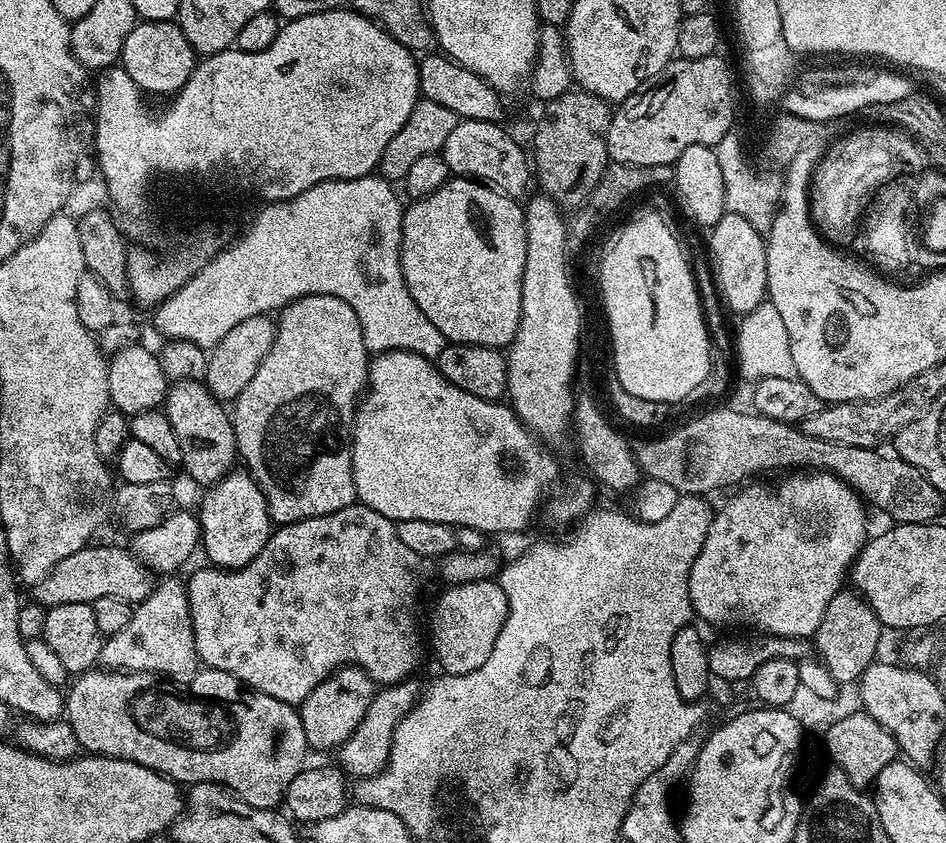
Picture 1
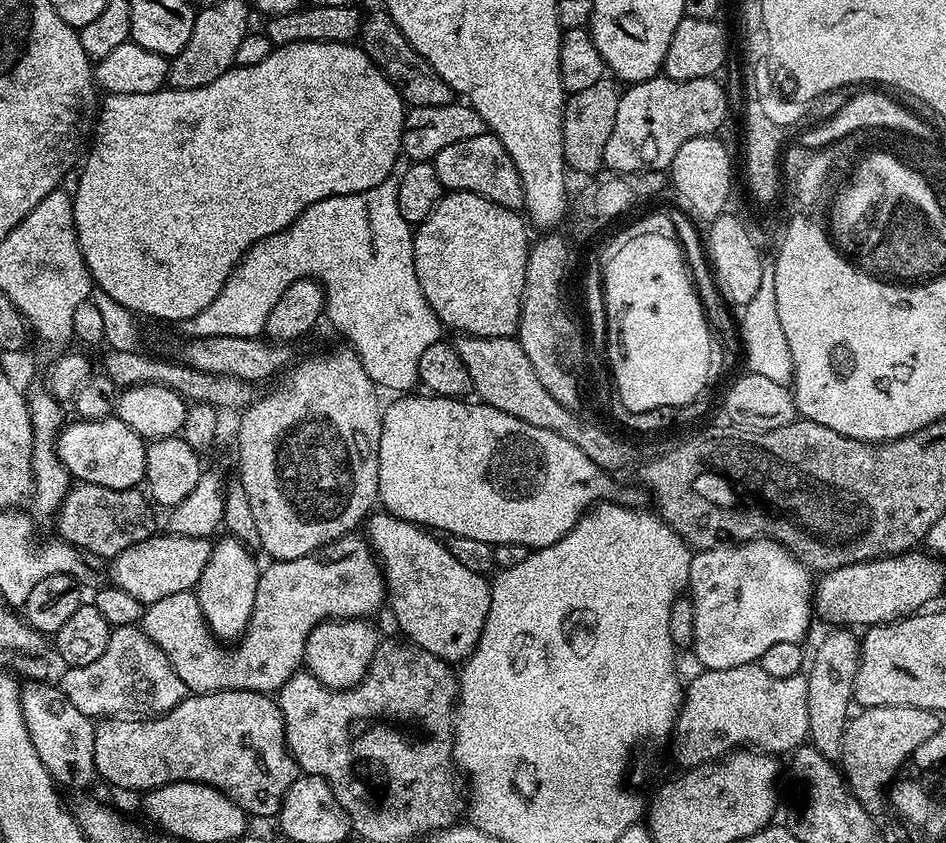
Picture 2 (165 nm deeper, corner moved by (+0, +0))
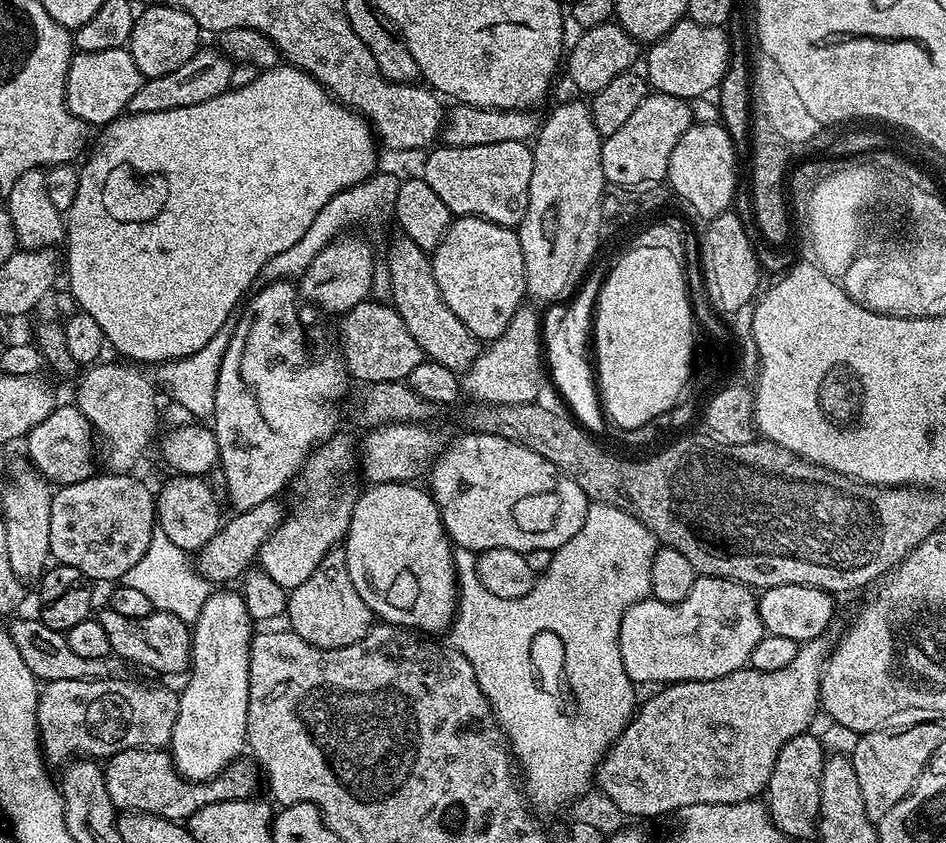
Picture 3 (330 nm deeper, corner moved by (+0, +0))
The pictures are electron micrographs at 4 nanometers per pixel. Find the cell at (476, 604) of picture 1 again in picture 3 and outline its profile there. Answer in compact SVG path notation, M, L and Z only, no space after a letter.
M412 482L402 484L373 484L355 497L356 505L350 518L348 535L342 541L350 582L370 606L373 617L385 624L415 630L420 634L447 633L456 619L458 603L458 569L454 545L444 531L440 507L432 499L431 491L415 488Z

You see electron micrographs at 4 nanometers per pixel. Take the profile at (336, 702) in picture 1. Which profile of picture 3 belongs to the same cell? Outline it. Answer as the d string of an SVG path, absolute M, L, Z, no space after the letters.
M343 547L330 549L326 558L318 562L314 574L310 574L302 586L289 591L287 620L287 627L294 635L318 649L350 646L372 629L372 611L366 602L362 602L358 590L354 590L354 582L350 582L350 570L346 566Z

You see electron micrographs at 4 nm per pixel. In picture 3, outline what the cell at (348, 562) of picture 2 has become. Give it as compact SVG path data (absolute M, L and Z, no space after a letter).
M105 607L98 619L102 630L110 638L113 653L132 664L141 664L144 668L153 668L156 672L183 673L189 667L192 658L192 633L189 625L174 614L153 610L146 618L122 618L114 610Z

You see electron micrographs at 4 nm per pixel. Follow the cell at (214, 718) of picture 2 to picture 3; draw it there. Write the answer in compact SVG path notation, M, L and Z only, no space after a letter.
M131 748L107 757L103 765L106 790L112 804L121 813L145 812L177 822L187 821L202 806L227 800L247 800L255 797L258 768L251 759L237 758L213 780L193 782L184 779L172 763L172 757L162 748Z

